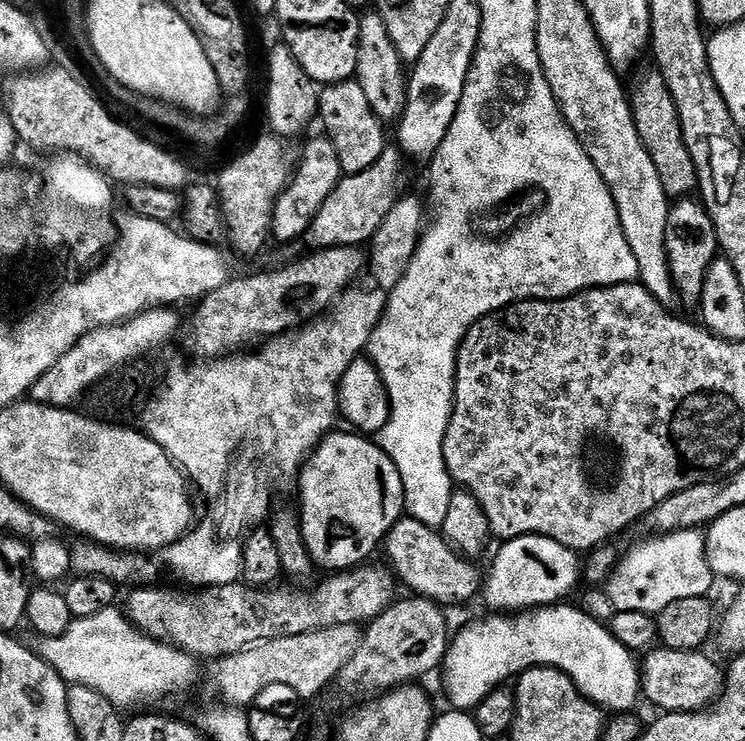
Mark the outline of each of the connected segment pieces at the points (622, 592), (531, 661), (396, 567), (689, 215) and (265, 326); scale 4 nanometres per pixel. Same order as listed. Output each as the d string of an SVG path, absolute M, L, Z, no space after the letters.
M695 529L656 534L636 545L615 565L605 583L614 610L654 616L672 602L709 595L716 578L706 562L705 539L697 534Z
M561 602L558 604L553 604L551 606L545 606L539 611L535 612L532 610L524 610L519 614L488 614L485 620L476 620L473 624L468 624L460 633L453 635L451 637L448 649L444 655L444 662L442 665L442 673L444 672L444 692L448 695L448 700L453 709L461 710L476 710L481 703L492 692L495 692L501 686L507 685L507 680L511 681L513 678L519 677L520 673L525 672L527 668L535 668L537 666L547 666L550 668L556 668L560 672L564 672L570 677L571 680L576 684L577 690L579 690L583 696L588 700L591 700L593 704L599 706L601 709L607 710L612 714L619 714L632 709L637 706L636 699L639 701L642 696L642 689L640 686L640 668L638 667L638 660L635 660L633 649L627 648L622 642L618 642L618 638L614 635L611 630L609 630L601 621L595 620L595 618L588 616L578 607L573 606L568 602Z
M401 518L397 520L394 527L388 531L386 537L386 548L388 544L388 560L397 581L401 585L404 584L408 588L413 588L411 591L418 596L425 596L427 600L434 600L441 606L449 606L455 600L468 600L472 594L479 591L482 584L482 572L475 568L471 559L465 558L452 547L451 544L444 538L437 529L427 528L422 522L411 518Z
M680 198L669 207L666 218L665 254L679 299L685 300L692 306L699 305L700 295L704 289L704 273L718 254L716 231L712 219L708 217L708 211L699 199Z
M359 247L318 248L309 251L309 256L280 268L277 272L260 272L257 276L229 278L218 290L214 290L199 301L196 317L192 320L192 348L205 361L223 358L237 350L243 344L252 344L255 340L267 341L274 336L282 336L321 315L332 307L337 296L349 287L365 271L366 256Z

